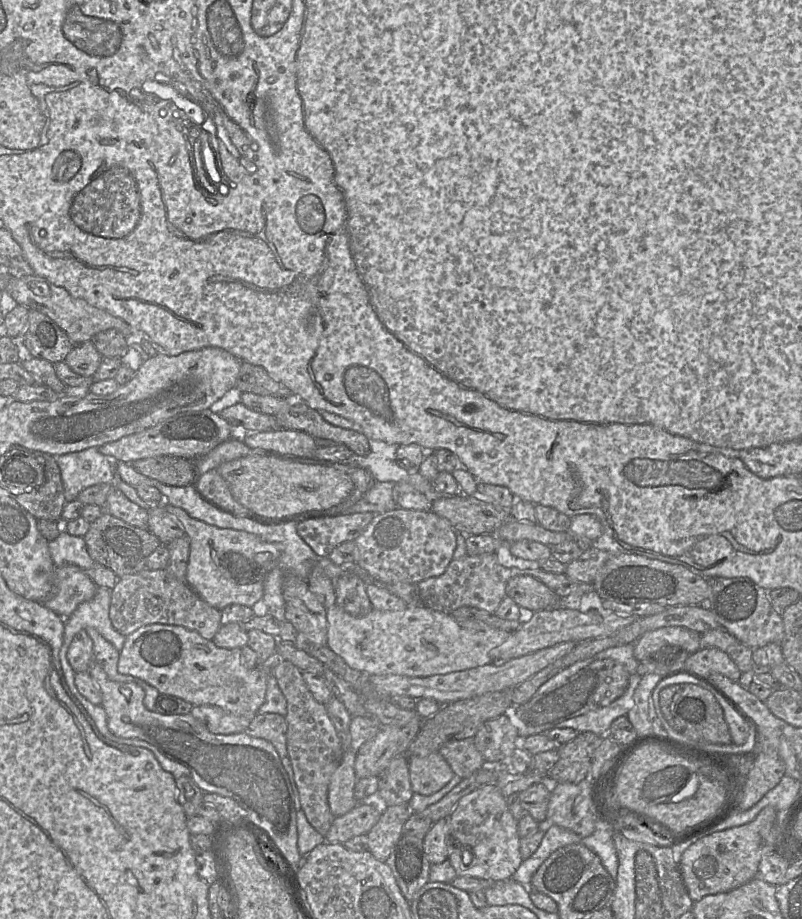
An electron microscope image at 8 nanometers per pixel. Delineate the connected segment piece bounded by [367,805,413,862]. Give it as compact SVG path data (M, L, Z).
M407 805L383 806L378 822L367 834L368 851L378 861L386 862L412 813Z

